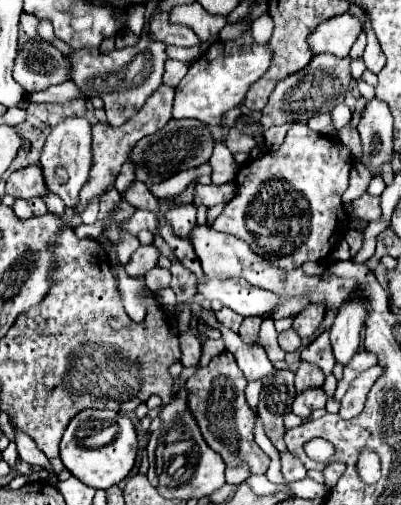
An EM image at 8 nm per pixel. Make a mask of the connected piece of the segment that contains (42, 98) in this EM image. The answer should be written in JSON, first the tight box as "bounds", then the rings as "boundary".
{"bounds":[18,81,80,109],"boundary":[[[64,81],[62,85],[56,85],[56,87],[42,89],[38,93],[26,95],[26,101],[22,105],[18,105],[18,107],[26,109],[26,105],[30,105],[30,103],[66,103],[66,101],[72,101],[76,97],[80,97],[76,85],[70,83],[70,81]]]}

